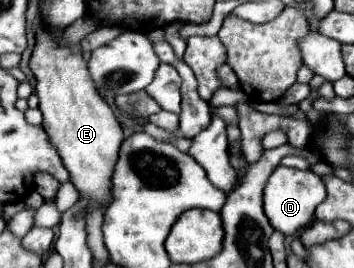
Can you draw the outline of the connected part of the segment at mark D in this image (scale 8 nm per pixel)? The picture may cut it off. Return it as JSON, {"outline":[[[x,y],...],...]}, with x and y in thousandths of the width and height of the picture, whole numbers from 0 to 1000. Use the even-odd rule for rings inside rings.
{"outline":[[[785,619],[763,649],[757,687],[746,701],[746,799],[774,858],[791,858],[797,873],[831,873],[876,828],[893,769],[915,739],[921,739],[921,701],[898,649],[887,649],[881,634],[831,634]]]}

